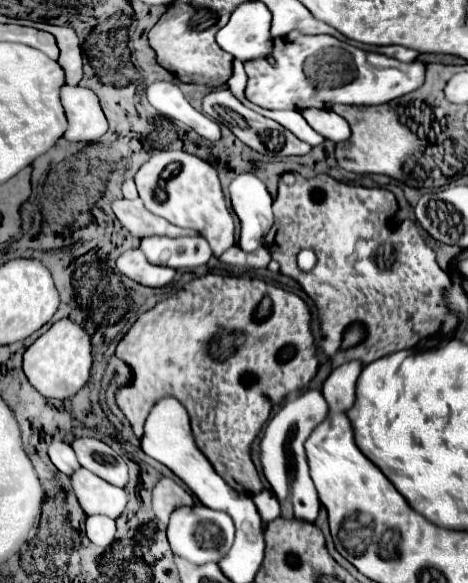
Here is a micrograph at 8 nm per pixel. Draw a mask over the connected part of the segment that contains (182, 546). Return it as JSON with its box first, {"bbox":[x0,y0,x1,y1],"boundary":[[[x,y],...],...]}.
{"bbox":[166,504,234,564],"boundary":[[[202,504],[180,506],[170,516],[166,534],[174,554],[178,554],[180,558],[188,558],[188,562],[194,564],[206,564],[206,562],[218,562],[230,550],[234,540],[234,524],[226,512],[214,512]]]}

